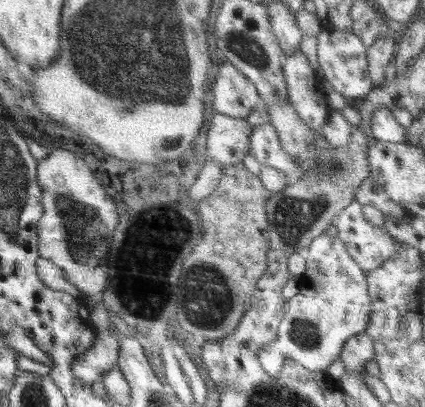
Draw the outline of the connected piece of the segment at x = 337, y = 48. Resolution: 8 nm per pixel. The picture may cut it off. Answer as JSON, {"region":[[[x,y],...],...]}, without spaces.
{"region":[[[322,30],[317,35],[317,60],[322,77],[330,82],[332,89],[338,91],[352,102],[363,99],[372,90],[367,62],[367,47],[362,40],[350,30]]]}

